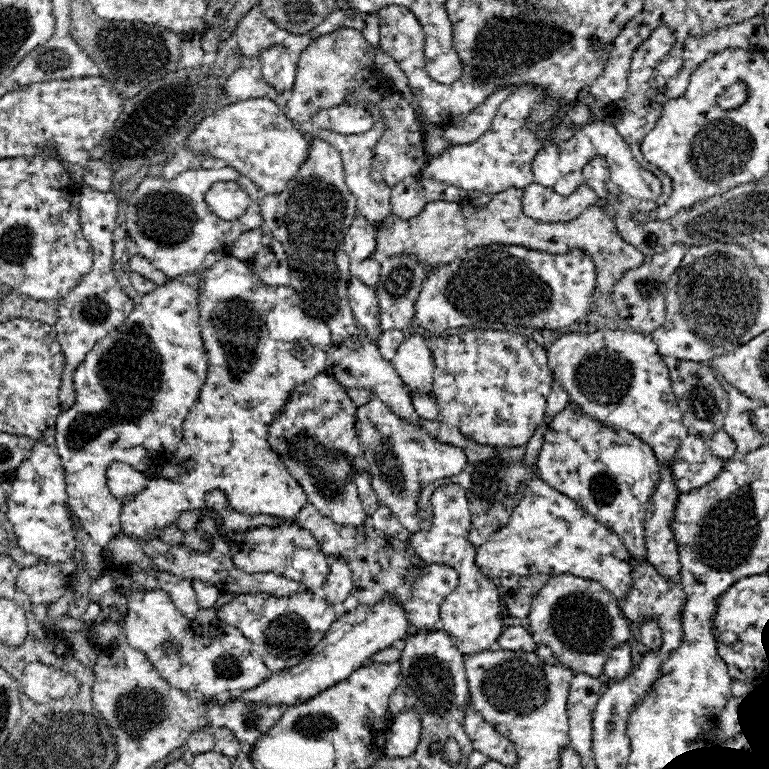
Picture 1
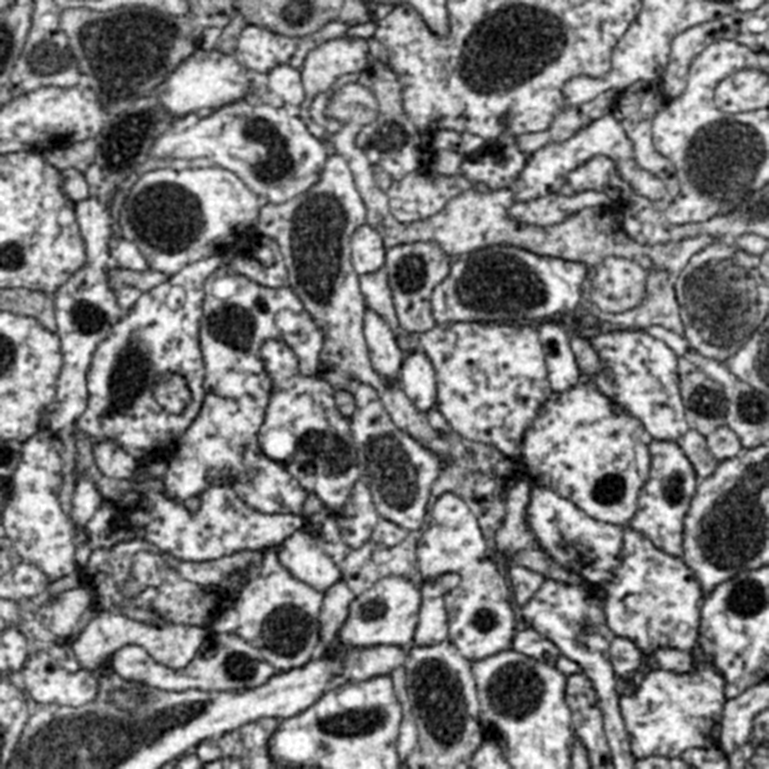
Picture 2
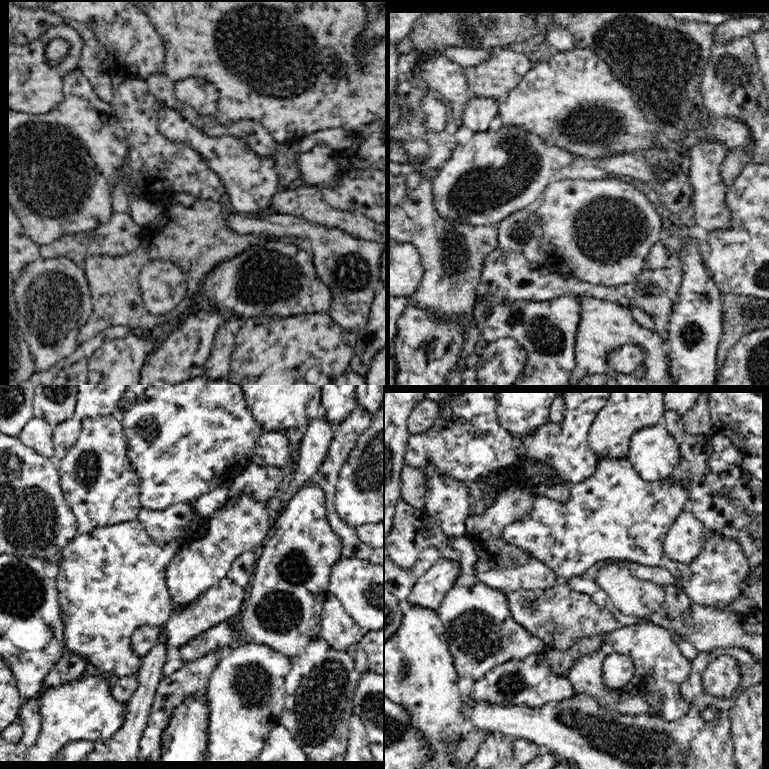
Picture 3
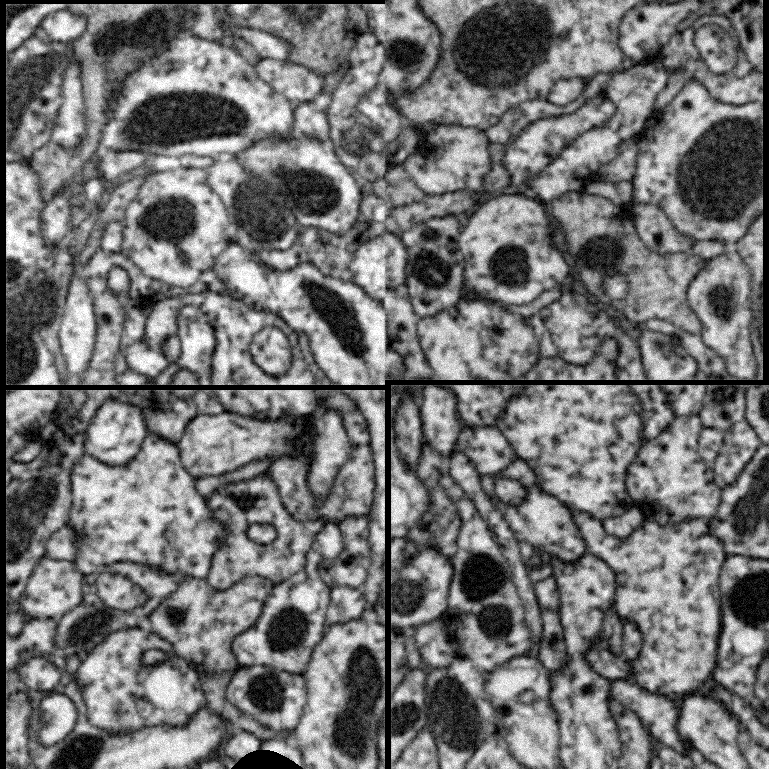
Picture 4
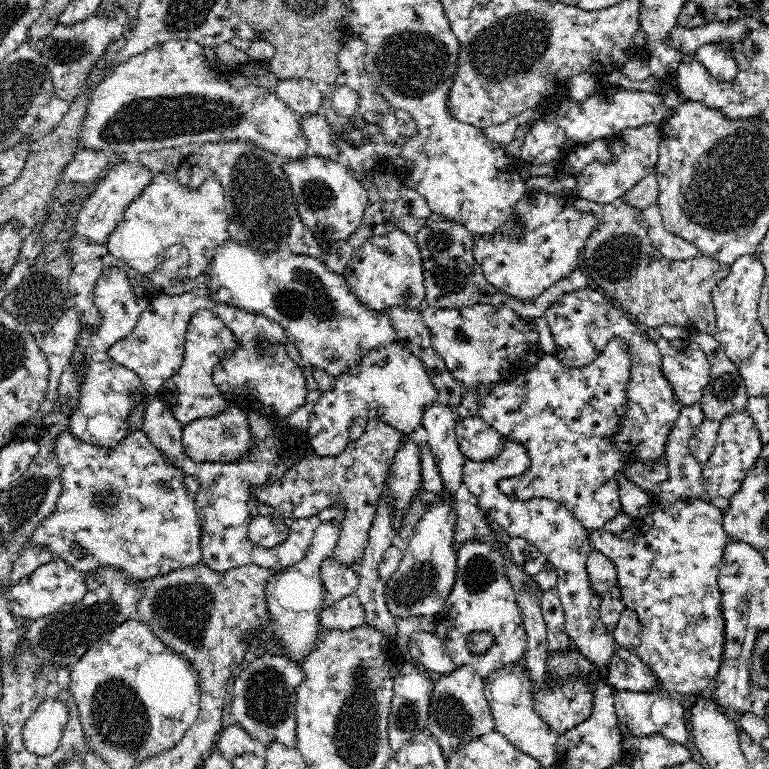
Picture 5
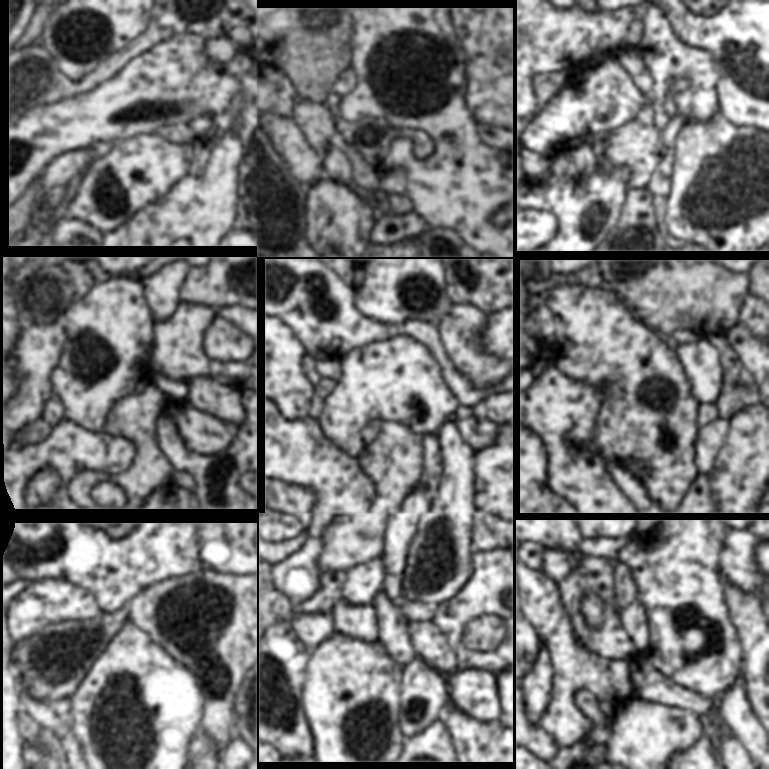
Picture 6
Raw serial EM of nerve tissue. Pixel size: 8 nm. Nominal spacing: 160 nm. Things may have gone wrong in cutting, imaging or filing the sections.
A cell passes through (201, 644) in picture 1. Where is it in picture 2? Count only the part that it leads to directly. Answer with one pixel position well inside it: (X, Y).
(226, 663)

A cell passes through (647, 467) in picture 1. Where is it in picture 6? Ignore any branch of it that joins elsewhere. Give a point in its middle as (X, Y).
(563, 412)

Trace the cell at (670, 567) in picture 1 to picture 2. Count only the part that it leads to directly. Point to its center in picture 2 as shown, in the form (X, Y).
(665, 498)

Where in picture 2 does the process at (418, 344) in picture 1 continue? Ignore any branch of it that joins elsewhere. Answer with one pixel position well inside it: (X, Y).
(418, 377)

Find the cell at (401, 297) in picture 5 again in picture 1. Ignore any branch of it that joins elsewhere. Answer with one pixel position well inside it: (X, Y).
(361, 240)

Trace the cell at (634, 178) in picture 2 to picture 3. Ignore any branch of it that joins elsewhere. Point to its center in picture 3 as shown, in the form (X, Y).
(250, 181)

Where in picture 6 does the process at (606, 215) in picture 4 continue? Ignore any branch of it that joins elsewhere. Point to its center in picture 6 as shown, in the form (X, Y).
(694, 294)

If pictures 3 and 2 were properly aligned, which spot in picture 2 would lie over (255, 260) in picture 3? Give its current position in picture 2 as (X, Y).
(521, 258)

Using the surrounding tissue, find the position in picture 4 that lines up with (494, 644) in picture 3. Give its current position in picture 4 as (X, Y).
(272, 641)

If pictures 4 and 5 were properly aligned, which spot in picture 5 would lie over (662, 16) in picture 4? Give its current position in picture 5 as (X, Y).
(668, 21)

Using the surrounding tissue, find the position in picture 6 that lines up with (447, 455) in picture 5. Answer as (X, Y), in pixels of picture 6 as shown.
(456, 457)

